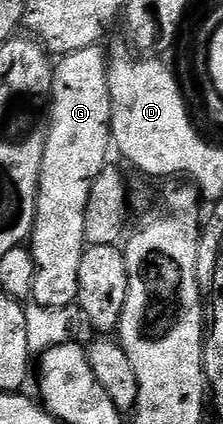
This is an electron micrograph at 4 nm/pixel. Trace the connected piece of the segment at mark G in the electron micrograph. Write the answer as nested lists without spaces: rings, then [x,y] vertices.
[[[102,44],[81,47],[81,51],[66,53],[58,58],[51,79],[51,99],[45,151],[41,159],[39,194],[35,208],[35,222],[31,228],[29,248],[35,264],[35,278],[30,300],[41,307],[69,307],[78,299],[78,272],[85,250],[85,207],[93,179],[101,175],[108,164],[107,152],[112,152],[111,100],[107,78],[108,54],[103,54]]]

